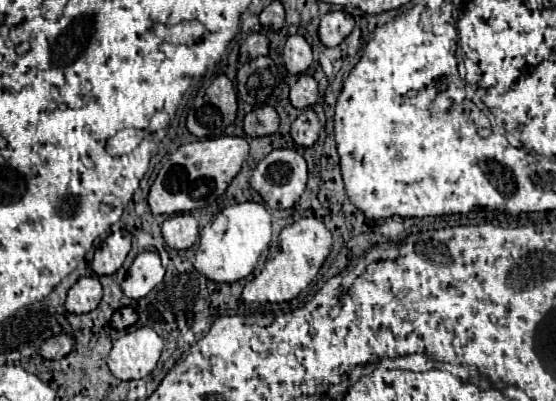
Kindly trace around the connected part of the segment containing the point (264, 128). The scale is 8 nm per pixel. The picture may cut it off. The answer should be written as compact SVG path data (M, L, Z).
M270 105L258 107L244 117L244 133L248 137L272 135L278 129L278 121L278 113Z

